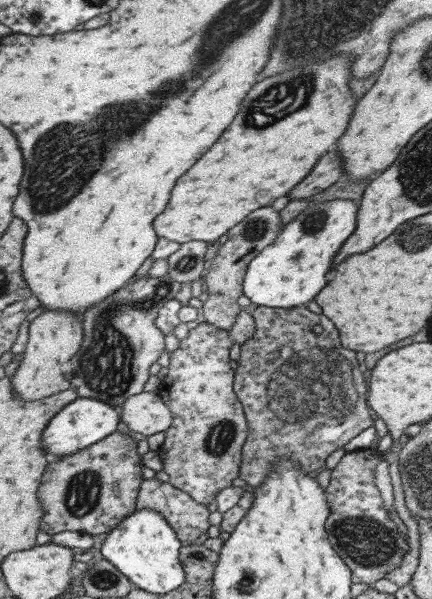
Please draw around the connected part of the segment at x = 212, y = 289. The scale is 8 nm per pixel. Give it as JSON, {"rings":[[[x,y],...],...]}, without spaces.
{"rings":[[[260,208],[254,210],[244,218],[244,222],[236,224],[230,232],[227,233],[228,239],[218,250],[212,261],[203,283],[208,293],[208,299],[203,302],[202,314],[204,320],[218,328],[230,330],[234,326],[238,315],[241,313],[241,307],[238,305],[238,298],[244,295],[243,282],[249,265],[249,262],[260,251],[268,246],[281,232],[281,216],[274,208]]]}

